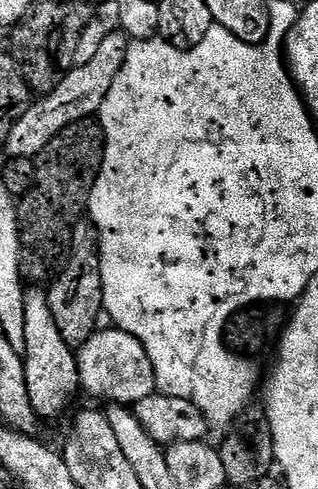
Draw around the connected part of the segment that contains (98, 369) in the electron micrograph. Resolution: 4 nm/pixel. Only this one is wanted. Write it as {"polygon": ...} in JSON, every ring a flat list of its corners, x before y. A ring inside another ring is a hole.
{"polygon":[[115,328,104,329,97,329,76,354,83,393,105,398,105,403,108,404,135,407,137,402,146,400,146,396,157,393,154,364,150,364,146,348,142,348,142,344,134,336]]}

